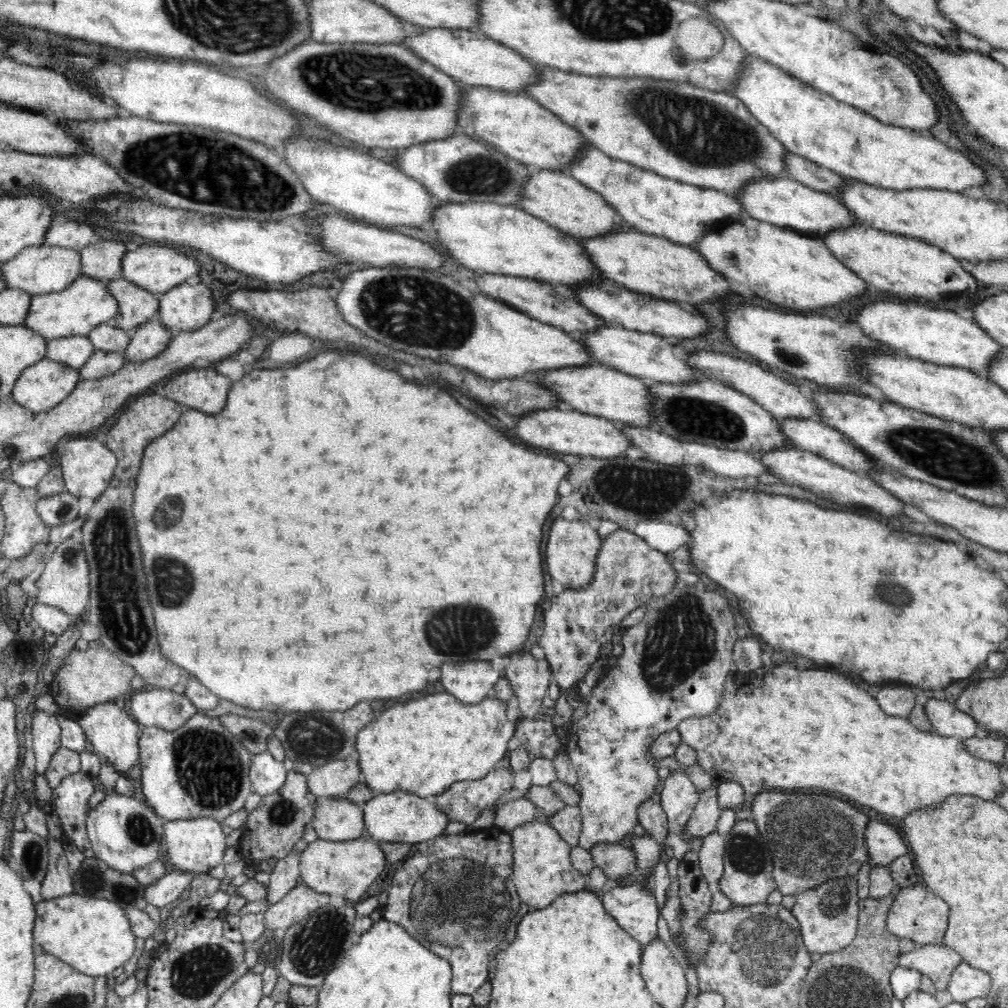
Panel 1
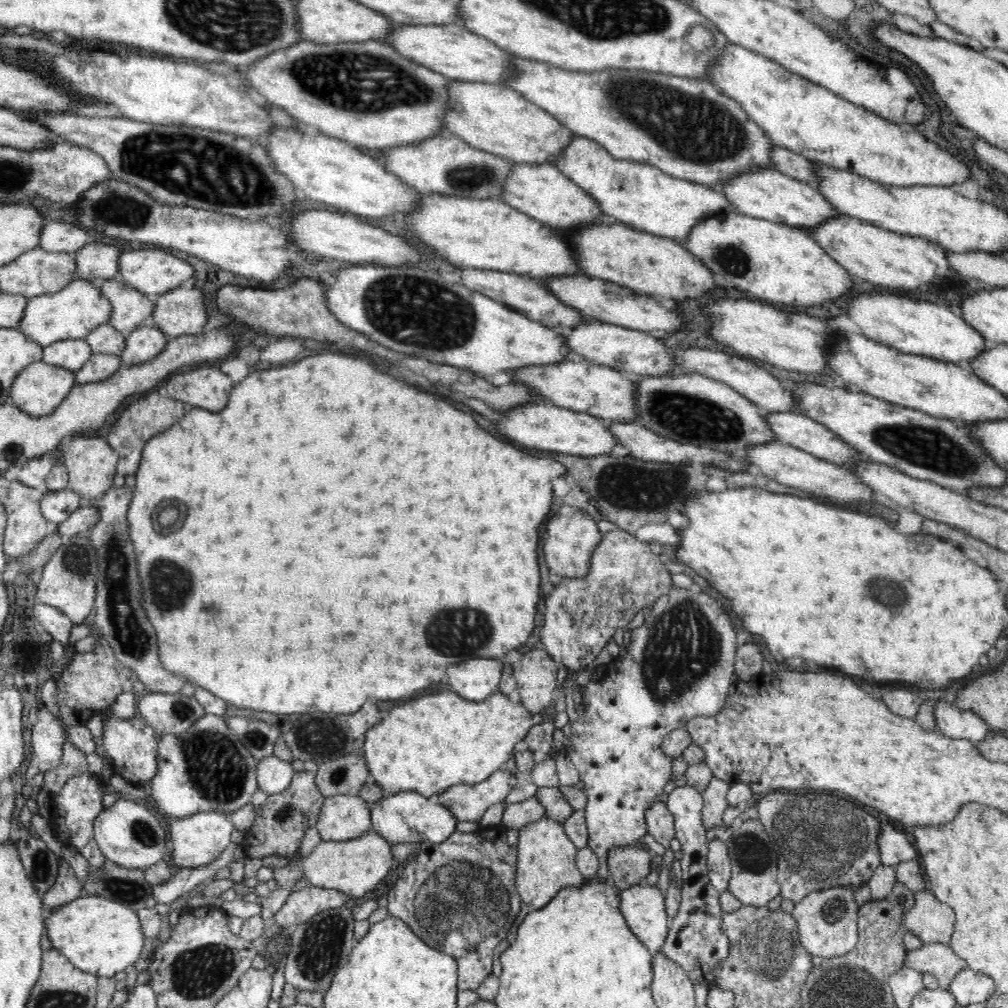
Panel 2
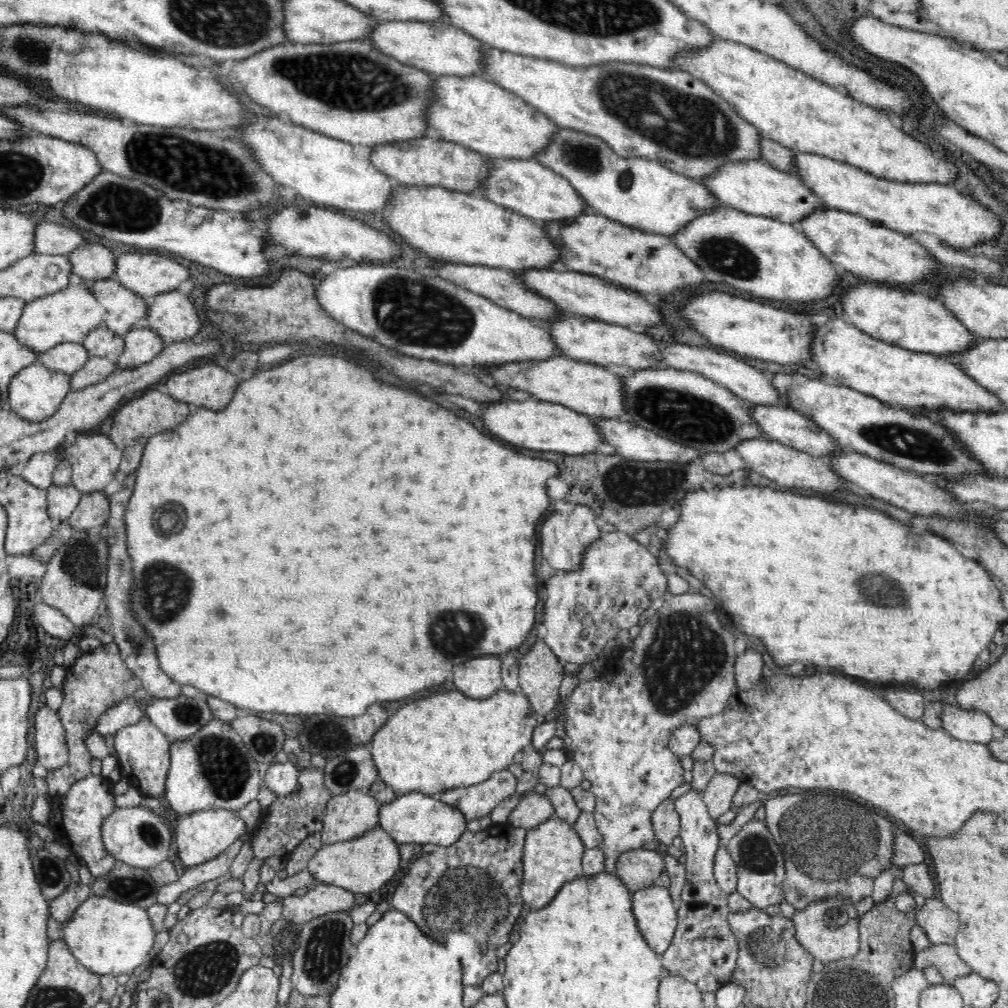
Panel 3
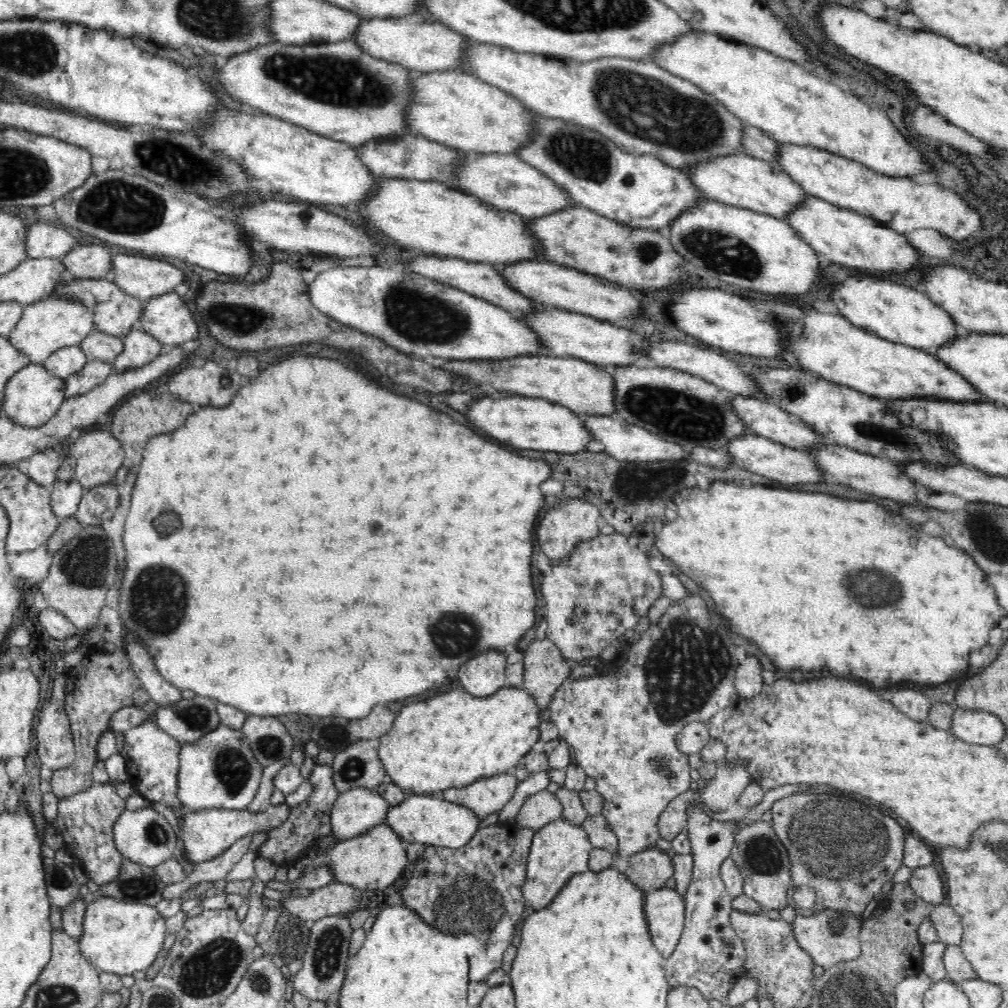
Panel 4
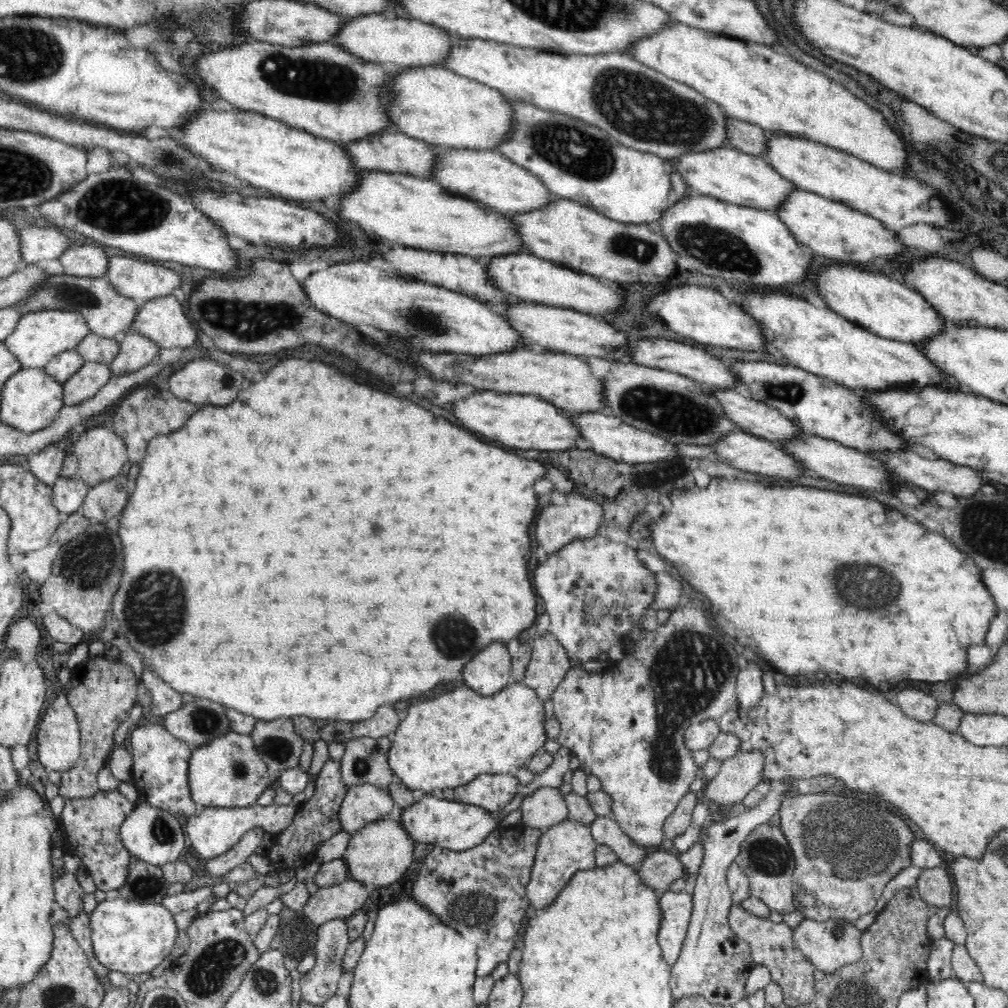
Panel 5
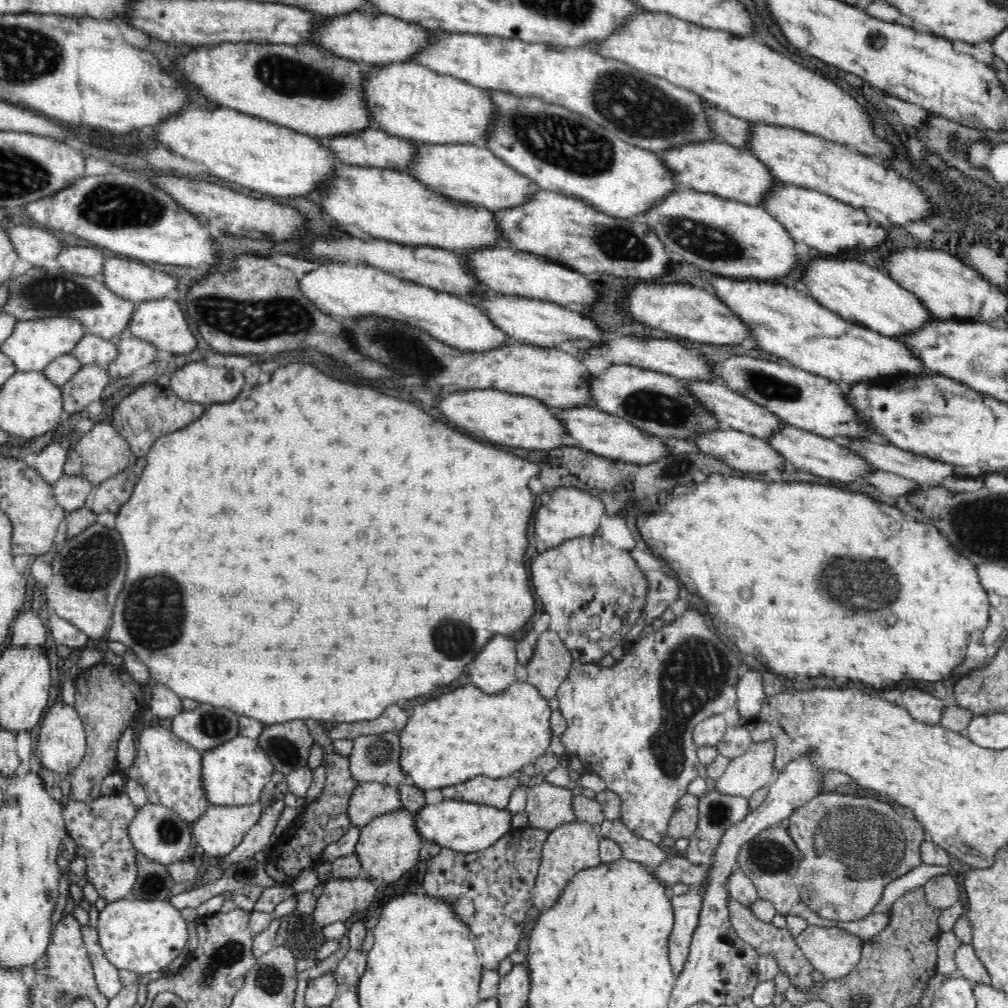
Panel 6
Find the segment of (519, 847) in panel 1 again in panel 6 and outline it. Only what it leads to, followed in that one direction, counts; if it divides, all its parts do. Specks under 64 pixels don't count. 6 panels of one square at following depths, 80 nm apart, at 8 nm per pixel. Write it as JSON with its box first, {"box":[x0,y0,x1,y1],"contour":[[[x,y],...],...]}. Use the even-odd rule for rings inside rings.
{"box":[530,820,601,910],"contour":[[[578,820],[548,831],[546,843],[542,846],[542,858],[535,884],[530,890],[530,898],[536,908],[540,910],[552,908],[562,890],[578,871],[594,868],[601,863],[599,838],[595,826]]]}

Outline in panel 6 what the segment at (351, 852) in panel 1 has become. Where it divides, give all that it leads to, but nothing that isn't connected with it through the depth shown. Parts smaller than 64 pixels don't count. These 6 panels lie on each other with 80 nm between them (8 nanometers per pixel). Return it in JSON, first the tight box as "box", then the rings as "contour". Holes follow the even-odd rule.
{"box":[354,808,423,885],"contour":[[[402,808],[376,817],[370,824],[363,826],[354,853],[360,859],[365,878],[375,881],[378,885],[389,884],[396,882],[416,866],[420,844],[423,842],[413,826],[413,813]]]}

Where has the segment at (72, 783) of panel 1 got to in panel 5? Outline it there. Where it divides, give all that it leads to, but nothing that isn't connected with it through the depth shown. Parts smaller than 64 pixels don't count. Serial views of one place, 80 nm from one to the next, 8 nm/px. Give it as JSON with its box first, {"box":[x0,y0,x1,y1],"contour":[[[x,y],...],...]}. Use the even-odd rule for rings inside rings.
{"box":[58,788,135,896],"contour":[[[116,788],[111,791],[99,790],[94,796],[74,796],[65,799],[61,816],[58,816],[58,829],[64,849],[81,858],[82,865],[92,876],[97,889],[110,896],[124,886],[128,876],[132,856],[120,840],[119,828],[135,807],[135,803],[124,797]]]}

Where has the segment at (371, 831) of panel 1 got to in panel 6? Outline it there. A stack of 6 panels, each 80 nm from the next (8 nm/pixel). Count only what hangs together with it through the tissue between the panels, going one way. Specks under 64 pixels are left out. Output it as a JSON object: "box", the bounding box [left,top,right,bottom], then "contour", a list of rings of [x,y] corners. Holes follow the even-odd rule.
{"box":[413,799,514,853],"contour":[[[448,799],[422,805],[413,813],[413,826],[425,843],[436,843],[462,853],[478,852],[514,829],[512,813],[507,809]]]}

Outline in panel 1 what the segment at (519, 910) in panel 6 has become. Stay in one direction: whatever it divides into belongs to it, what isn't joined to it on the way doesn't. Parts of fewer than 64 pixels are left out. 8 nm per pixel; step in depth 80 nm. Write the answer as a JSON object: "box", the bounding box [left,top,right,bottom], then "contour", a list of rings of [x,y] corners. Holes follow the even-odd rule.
{"box":[382,826,522,995],"contour":[[[492,826],[464,833],[440,836],[414,844],[412,854],[387,889],[387,903],[382,917],[404,927],[420,944],[450,963],[450,991],[454,995],[471,995],[486,981],[490,964],[494,964],[494,952],[502,952],[510,940],[514,940],[514,924],[518,924],[518,908],[522,908],[517,890],[511,880],[511,834]]]}

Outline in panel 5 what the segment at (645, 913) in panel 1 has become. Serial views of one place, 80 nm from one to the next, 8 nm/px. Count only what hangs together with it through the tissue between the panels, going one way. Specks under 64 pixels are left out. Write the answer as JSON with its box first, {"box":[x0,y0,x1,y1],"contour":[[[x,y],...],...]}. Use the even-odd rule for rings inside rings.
{"box":[658,891,692,965],"contour":[[[666,891],[658,894],[658,907],[662,909],[662,922],[658,924],[658,946],[669,965],[678,960],[692,912],[691,894]]]}

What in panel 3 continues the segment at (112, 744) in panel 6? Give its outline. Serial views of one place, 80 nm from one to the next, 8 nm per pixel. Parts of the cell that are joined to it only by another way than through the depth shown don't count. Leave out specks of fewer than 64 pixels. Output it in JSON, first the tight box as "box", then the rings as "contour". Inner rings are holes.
{"box":[45,643,141,796],"contour":[[[116,643],[102,644],[92,652],[82,654],[72,666],[66,668],[61,690],[64,700],[57,713],[65,730],[68,762],[63,767],[48,771],[45,781],[51,796],[62,795],[70,789],[72,784],[90,776],[90,762],[93,757],[84,741],[86,734],[94,729],[100,716],[106,710],[117,706],[127,697],[132,697],[141,685],[141,680],[132,674],[126,663],[120,658]]]}

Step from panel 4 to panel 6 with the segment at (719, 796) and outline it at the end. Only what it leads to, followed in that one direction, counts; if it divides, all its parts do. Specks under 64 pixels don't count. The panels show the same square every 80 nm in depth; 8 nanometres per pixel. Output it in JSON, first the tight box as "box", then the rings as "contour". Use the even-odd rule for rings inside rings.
{"box":[714,742,774,798],"contour":[[[754,742],[744,754],[727,762],[726,770],[716,779],[714,790],[722,795],[749,798],[762,786],[774,780],[771,771],[773,744]]]}

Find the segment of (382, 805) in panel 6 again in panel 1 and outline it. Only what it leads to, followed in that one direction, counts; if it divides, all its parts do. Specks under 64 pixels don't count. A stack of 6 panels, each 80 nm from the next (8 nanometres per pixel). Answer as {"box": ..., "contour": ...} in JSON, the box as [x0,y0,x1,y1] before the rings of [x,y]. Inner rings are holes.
{"box":[311,796,364,842],"contour":[[[344,796],[321,798],[311,824],[321,840],[348,842],[361,839],[364,832],[362,807]]]}

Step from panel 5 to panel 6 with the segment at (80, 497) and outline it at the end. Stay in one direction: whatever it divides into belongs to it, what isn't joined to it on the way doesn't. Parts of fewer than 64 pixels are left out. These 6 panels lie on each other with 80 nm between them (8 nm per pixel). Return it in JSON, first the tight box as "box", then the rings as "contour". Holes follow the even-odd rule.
{"box":[53,474,92,513],"contour":[[[63,474],[53,485],[54,498],[66,513],[84,507],[86,496],[90,494],[92,483],[79,475]]]}

